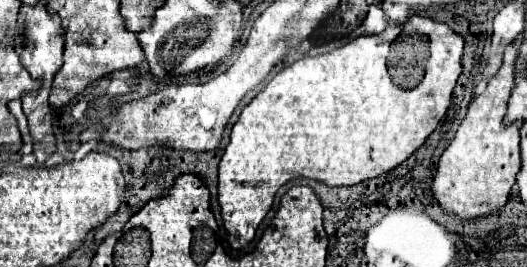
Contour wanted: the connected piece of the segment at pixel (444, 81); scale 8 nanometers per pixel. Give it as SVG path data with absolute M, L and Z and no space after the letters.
M414 17L412 19L414 25L414 31L424 31L424 35L428 35L428 45L430 45L430 57L428 57L428 65L426 65L426 75L424 79L420 81L418 87L414 89L398 89L390 75L388 75L388 69L386 69L386 59L388 59L388 53L390 53L390 45L404 33L404 27L396 27L396 25L388 25L384 33L378 33L378 35L364 35L364 37L358 37L326 55L316 55L316 57L304 57L300 61L296 61L294 65L286 67L284 71L280 71L268 85L262 93L258 93L240 113L240 119L234 123L232 127L232 133L230 133L230 143L220 159L220 167L218 167L218 203L220 203L220 213L222 213L222 221L224 221L224 227L228 231L228 243L234 251L238 249L244 249L256 235L256 229L258 225L262 223L262 219L266 217L266 213L270 211L272 203L274 203L274 195L276 191L288 183L290 179L296 179L296 177L306 177L306 179L316 179L328 187L350 187L350 185L358 185L366 179L374 179L374 177L380 177L392 169L396 169L402 161L406 161L418 147L424 145L424 141L428 139L428 135L438 127L438 123L442 121L442 117L446 115L448 111L448 105L450 105L450 99L452 99L452 89L462 73L462 51L464 51L464 39L460 35L456 35L448 25L444 23L436 23L432 19L424 19L424 17Z

